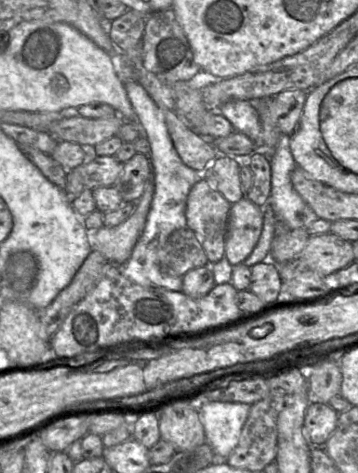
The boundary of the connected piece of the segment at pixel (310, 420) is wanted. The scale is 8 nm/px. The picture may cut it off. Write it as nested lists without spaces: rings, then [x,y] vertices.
[[[312,399],[304,417],[304,431],[312,446],[324,446],[336,428],[338,415],[328,404]]]

